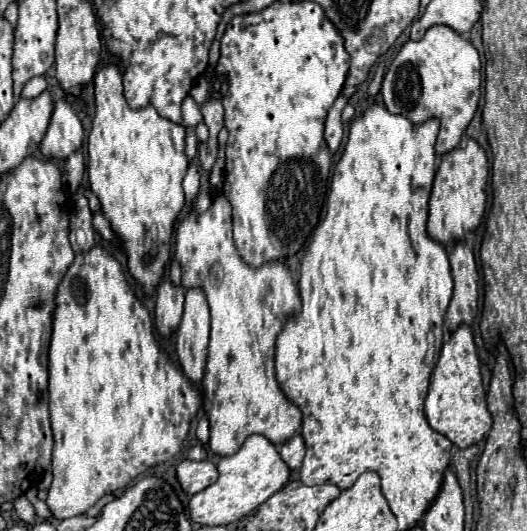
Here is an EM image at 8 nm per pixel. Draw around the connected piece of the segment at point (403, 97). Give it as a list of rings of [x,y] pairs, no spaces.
[[[431,26],[425,36],[417,42],[409,40],[401,52],[395,56],[395,60],[391,62],[385,80],[383,80],[383,102],[387,106],[387,110],[391,110],[393,114],[403,114],[409,120],[413,120],[415,124],[425,122],[427,118],[439,118],[441,120],[441,130],[439,130],[439,138],[437,138],[437,154],[445,154],[449,150],[453,150],[465,128],[469,126],[469,122],[473,120],[477,106],[479,106],[479,96],[481,96],[481,58],[477,48],[471,44],[469,38],[465,38],[463,34],[457,34],[453,28],[449,26]]]

